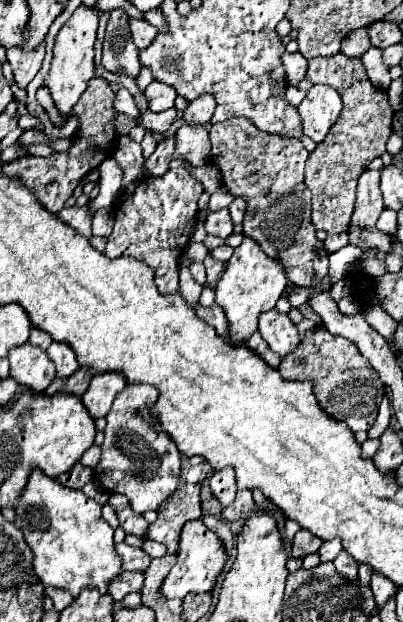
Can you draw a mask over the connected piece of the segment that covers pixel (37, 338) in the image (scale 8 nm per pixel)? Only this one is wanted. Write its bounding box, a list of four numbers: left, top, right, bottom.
[28,327,52,349]

